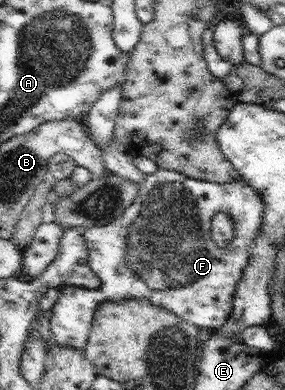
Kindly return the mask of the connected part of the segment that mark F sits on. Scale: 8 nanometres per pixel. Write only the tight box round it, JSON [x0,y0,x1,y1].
[49,168,265,351]

